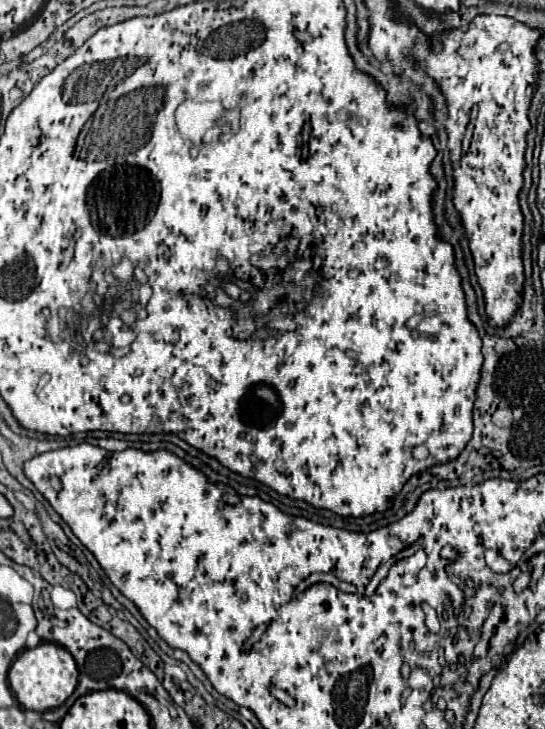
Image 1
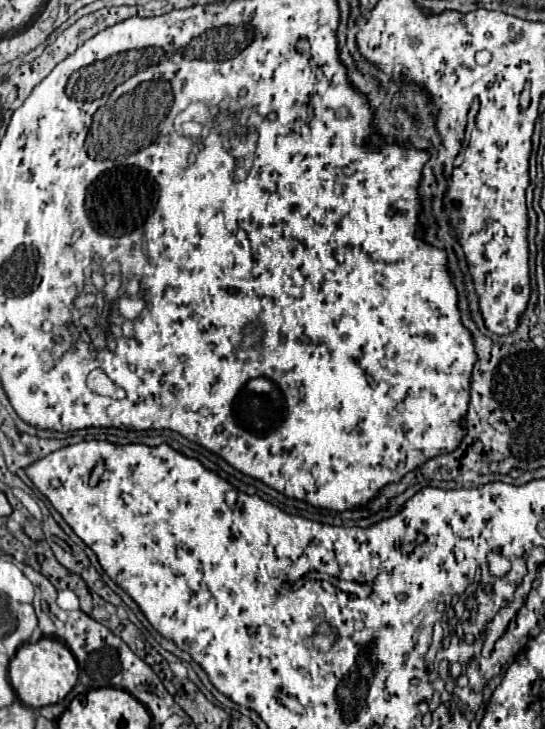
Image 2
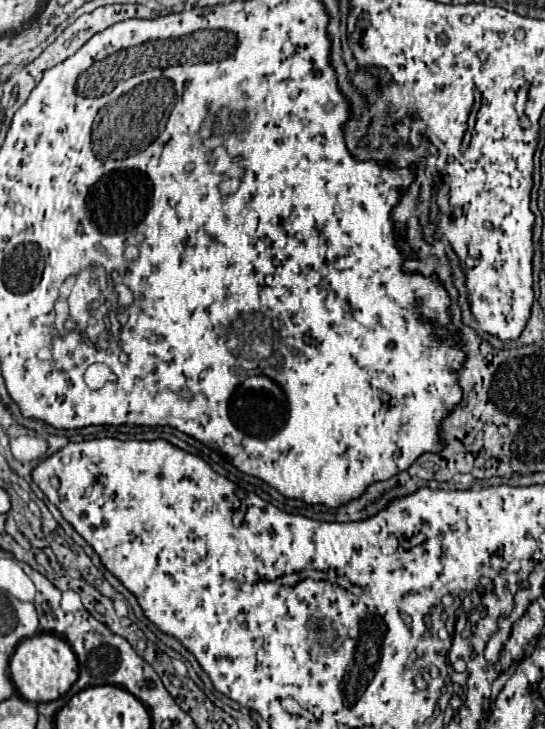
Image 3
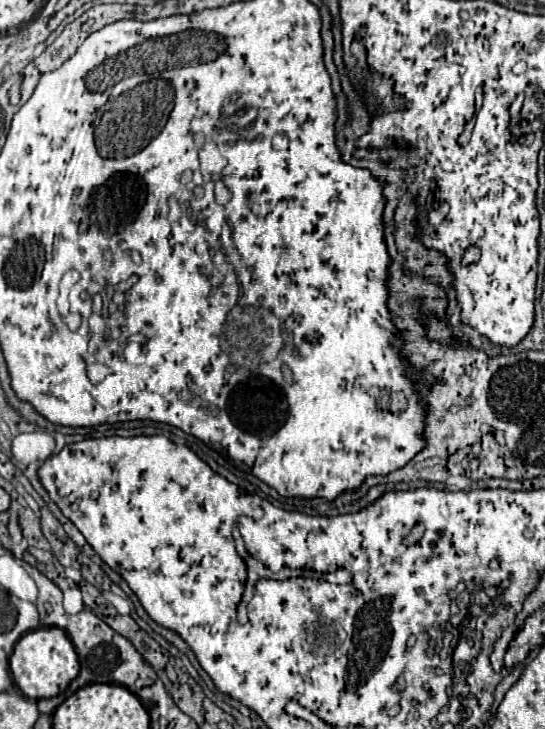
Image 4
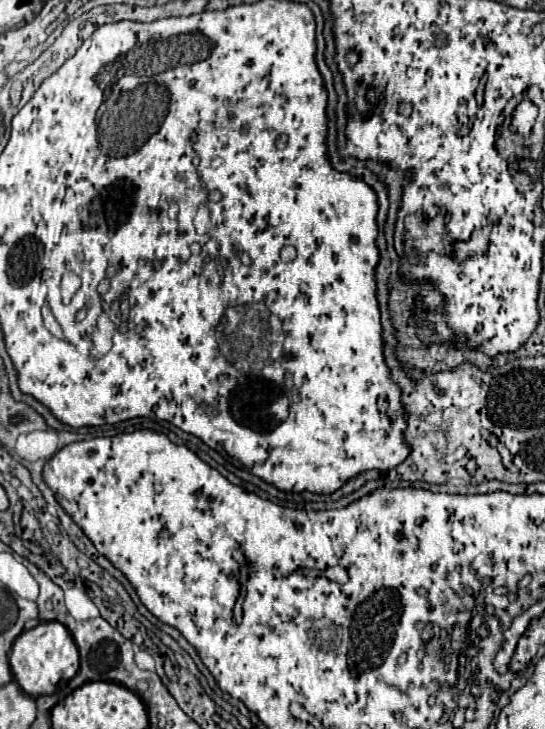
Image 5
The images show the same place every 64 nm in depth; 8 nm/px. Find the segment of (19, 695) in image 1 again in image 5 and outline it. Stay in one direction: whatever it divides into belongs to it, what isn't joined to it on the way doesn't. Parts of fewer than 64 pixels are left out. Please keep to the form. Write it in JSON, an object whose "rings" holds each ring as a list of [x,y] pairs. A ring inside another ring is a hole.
{"rings":[[[40,622],[36,628],[24,630],[10,652],[10,666],[16,682],[30,696],[54,694],[62,682],[68,682],[78,672],[78,648],[72,634],[60,622]]]}

